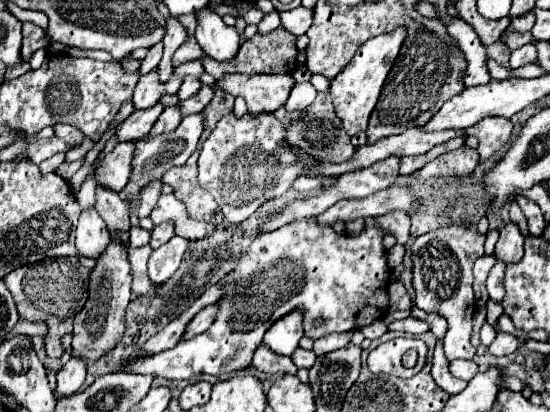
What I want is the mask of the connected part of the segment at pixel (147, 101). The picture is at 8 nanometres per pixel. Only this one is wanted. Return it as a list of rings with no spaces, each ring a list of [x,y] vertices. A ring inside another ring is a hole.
[[[158,67],[152,69],[150,73],[142,75],[136,89],[134,89],[134,109],[146,109],[152,107],[162,95],[167,93],[176,94],[180,88],[183,79],[171,77],[168,82],[160,83],[160,73]]]

